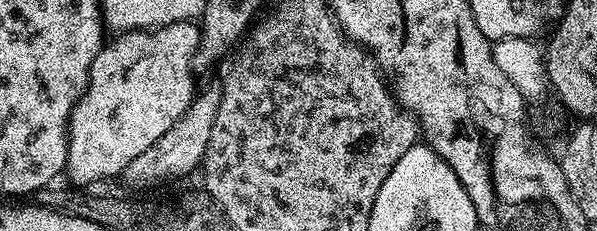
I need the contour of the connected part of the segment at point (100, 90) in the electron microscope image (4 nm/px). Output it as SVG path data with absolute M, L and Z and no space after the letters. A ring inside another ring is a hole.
M194 21L174 22L168 26L158 26L155 30L129 30L120 33L118 36L106 43L103 49L99 51L99 55L93 60L91 72L89 75L89 85L83 91L83 95L79 97L79 102L73 108L71 113L71 122L67 126L67 167L65 169L66 177L71 177L72 183L78 184L80 187L87 188L90 182L103 182L106 178L122 175L123 170L137 156L141 156L141 152L145 152L145 148L149 148L149 144L157 144L157 140L161 140L161 136L165 136L165 132L169 132L169 128L173 128L173 124L177 124L177 120L186 110L191 107L191 100L197 93L197 82L191 79L191 65L196 65L197 55L199 52L199 31L200 27Z

